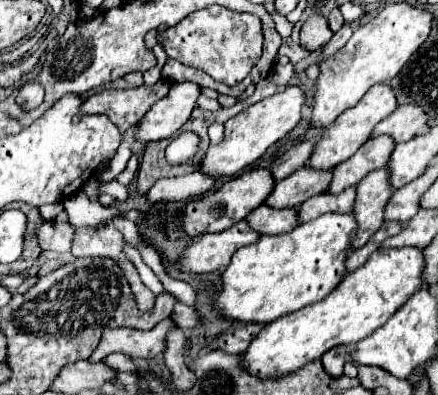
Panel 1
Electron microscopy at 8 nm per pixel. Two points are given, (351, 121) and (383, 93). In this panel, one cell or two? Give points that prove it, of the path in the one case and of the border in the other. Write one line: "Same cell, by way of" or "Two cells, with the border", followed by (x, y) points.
Same cell, by way of (368, 110)

